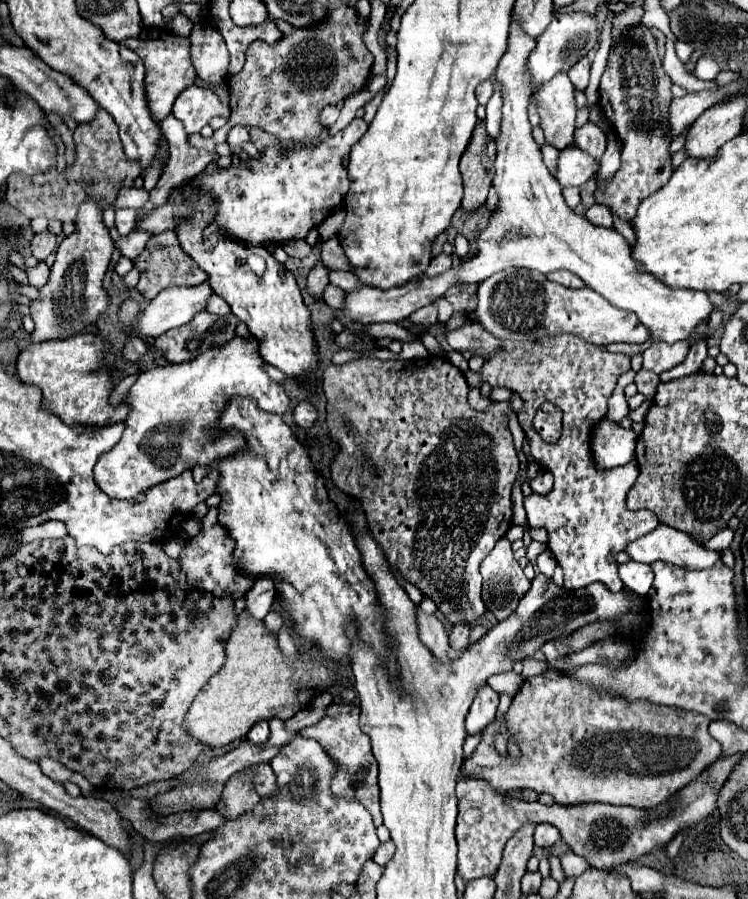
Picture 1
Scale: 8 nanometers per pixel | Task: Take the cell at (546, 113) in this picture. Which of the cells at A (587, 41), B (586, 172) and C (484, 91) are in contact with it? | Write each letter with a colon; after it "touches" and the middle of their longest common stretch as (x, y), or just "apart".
A: touches (550, 79)
B: touches (566, 145)
C: apart

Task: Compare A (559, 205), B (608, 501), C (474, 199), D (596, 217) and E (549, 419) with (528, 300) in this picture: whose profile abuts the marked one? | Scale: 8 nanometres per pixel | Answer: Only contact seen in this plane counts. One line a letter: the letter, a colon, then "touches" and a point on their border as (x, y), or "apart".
A: touches (621, 308)
B: touches (554, 336)
C: apart
D: apart
E: apart

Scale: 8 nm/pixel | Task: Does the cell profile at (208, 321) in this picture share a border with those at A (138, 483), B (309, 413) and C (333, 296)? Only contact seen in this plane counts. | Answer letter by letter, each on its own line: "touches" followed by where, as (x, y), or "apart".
A: touches (203, 352)
B: apart
C: apart

